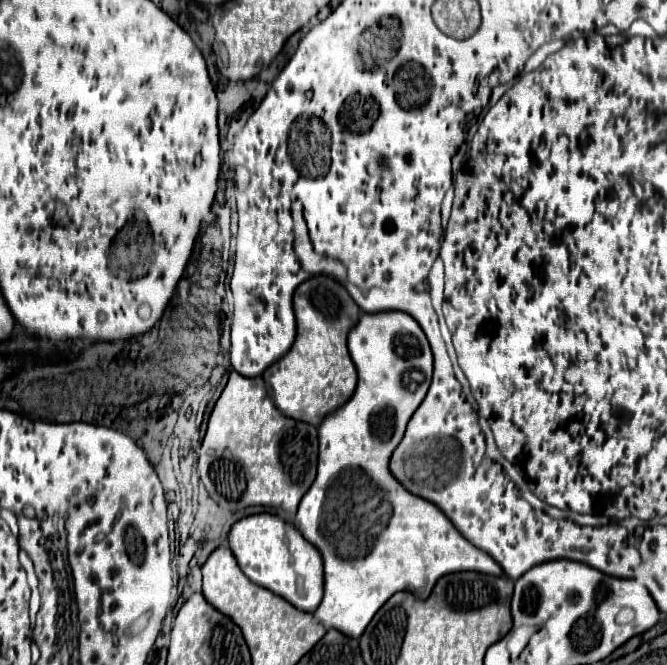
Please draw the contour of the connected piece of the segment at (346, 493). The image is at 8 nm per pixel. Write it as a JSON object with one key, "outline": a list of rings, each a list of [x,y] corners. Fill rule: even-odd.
{"outline":[[[387,310],[387,312],[375,312],[375,314],[367,314],[363,312],[357,326],[349,332],[349,354],[357,366],[357,374],[359,374],[359,382],[357,382],[357,390],[355,394],[351,396],[351,400],[347,404],[343,404],[339,410],[335,410],[333,414],[329,414],[323,424],[319,426],[319,466],[317,466],[317,478],[315,482],[311,484],[311,488],[307,490],[307,494],[303,496],[301,504],[299,504],[299,512],[295,516],[295,526],[301,530],[301,534],[313,544],[319,548],[321,556],[323,556],[323,562],[325,562],[325,596],[319,604],[319,608],[313,612],[315,618],[325,626],[325,628],[337,628],[341,630],[343,634],[347,634],[349,638],[359,638],[367,624],[371,622],[371,618],[377,614],[377,610],[395,594],[395,592],[401,592],[401,590],[407,590],[407,592],[413,592],[415,598],[419,600],[425,600],[429,598],[435,582],[447,574],[447,572],[459,572],[459,570],[479,570],[483,574],[495,574],[495,576],[505,576],[503,574],[503,568],[483,550],[475,548],[469,540],[465,540],[457,528],[451,524],[451,520],[445,518],[445,514],[433,504],[433,502],[425,502],[423,498],[411,494],[405,486],[401,486],[401,482],[397,482],[397,478],[391,474],[389,470],[389,460],[391,460],[391,454],[393,450],[399,446],[403,434],[405,434],[405,428],[407,428],[407,422],[411,420],[413,412],[419,408],[419,404],[423,402],[427,390],[429,390],[429,384],[431,384],[431,374],[433,374],[433,354],[431,354],[431,346],[429,346],[429,340],[425,336],[425,332],[421,330],[421,326],[415,322],[413,316],[409,316],[407,312],[399,312],[399,310]]]}

